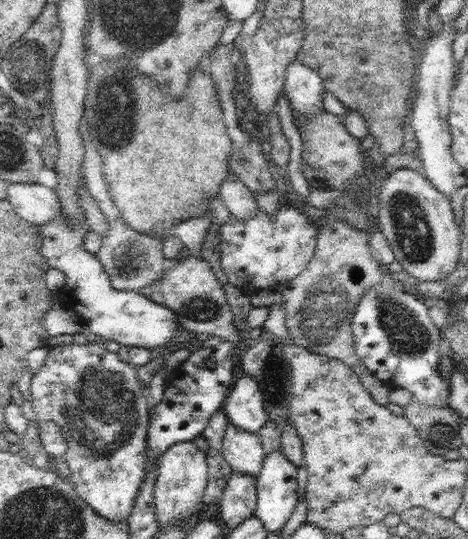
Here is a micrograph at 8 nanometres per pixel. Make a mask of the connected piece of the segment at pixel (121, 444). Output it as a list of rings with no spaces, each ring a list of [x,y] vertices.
[[[73,342],[73,344],[56,345],[49,348],[49,353],[45,358],[43,366],[41,366],[37,373],[33,374],[31,378],[31,395],[29,399],[38,421],[53,421],[54,424],[58,425],[63,438],[65,438],[68,443],[68,449],[63,455],[71,471],[68,480],[74,484],[75,491],[81,496],[81,499],[85,500],[85,503],[89,504],[97,514],[115,523],[128,520],[139,493],[141,483],[143,483],[145,474],[149,468],[147,467],[147,438],[150,427],[149,407],[147,405],[147,396],[145,396],[146,388],[141,385],[137,378],[139,368],[140,366],[137,364],[119,359],[117,353],[108,351],[105,343],[88,342],[87,344],[75,344]]]

